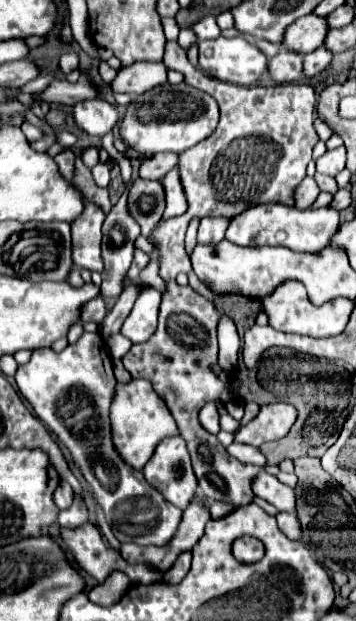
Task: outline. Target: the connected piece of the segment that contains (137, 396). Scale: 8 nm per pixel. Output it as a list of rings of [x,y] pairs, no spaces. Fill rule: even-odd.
[[[132,379],[128,383],[116,385],[116,397],[110,405],[110,421],[112,421],[112,443],[116,445],[116,451],[120,453],[122,461],[126,465],[132,465],[134,469],[142,469],[150,455],[154,453],[154,447],[170,435],[178,435],[176,423],[166,407],[164,401],[154,393],[150,381],[146,379]]]

